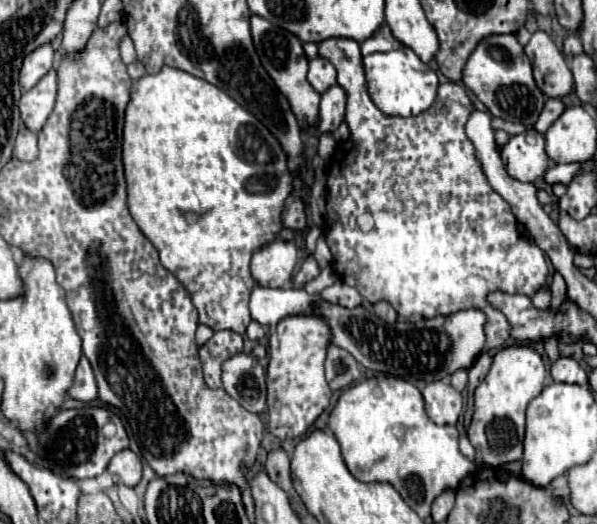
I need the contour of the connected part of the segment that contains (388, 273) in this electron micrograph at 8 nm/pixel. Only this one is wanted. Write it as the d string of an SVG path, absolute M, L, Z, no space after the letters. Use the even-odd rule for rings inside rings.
M345 37L325 39L319 43L319 55L329 59L335 65L337 83L347 91L345 123L349 125L349 131L351 131L351 137L345 143L345 147L341 147L341 151L335 153L335 157L331 161L339 169L337 167L329 169L329 181L327 181L327 225L329 227L325 227L325 239L329 243L331 253L333 253L333 269L337 271L339 279L351 287L357 287L357 291L369 303L377 303L381 299L389 301L401 317L409 317L413 313L419 313L423 317L435 317L435 315L449 315L449 313L461 311L465 307L479 307L487 313L489 319L505 319L503 313L499 309L491 307L491 303L487 301L489 293L491 291L507 291L509 295L519 293L519 295L531 297L547 281L547 261L545 261L545 253L533 241L517 233L517 219L511 213L509 203L491 189L491 185L487 183L487 179L481 171L481 165L475 159L475 149L465 135L465 121L467 121L469 113L475 109L467 91L459 83L445 83L445 85L439 85L437 99L435 99L433 107L429 107L429 111L421 113L419 117L387 117L375 107L373 99L369 97L365 69L361 63L361 49L359 49L359 43L355 39L345 39ZM365 213L369 213L375 221L375 227L371 233L363 233L357 225L357 217L365 215Z

